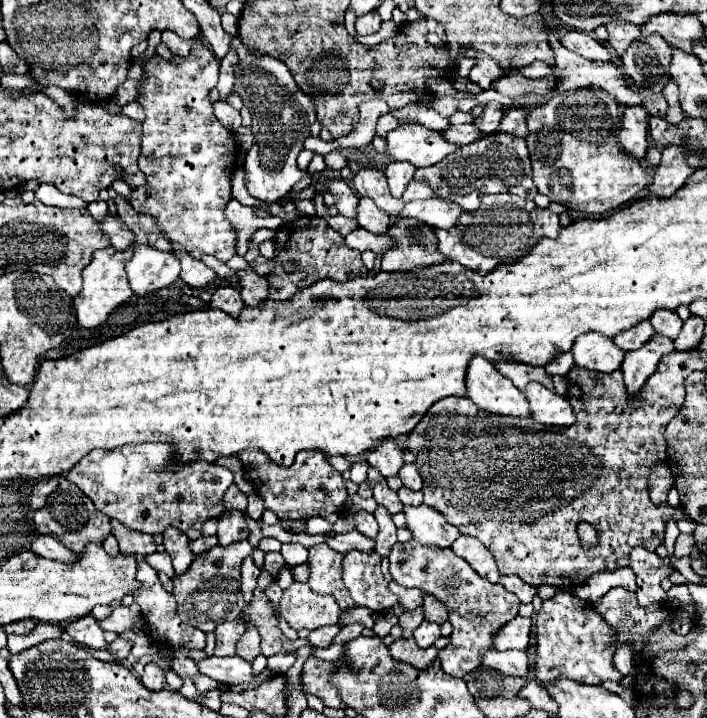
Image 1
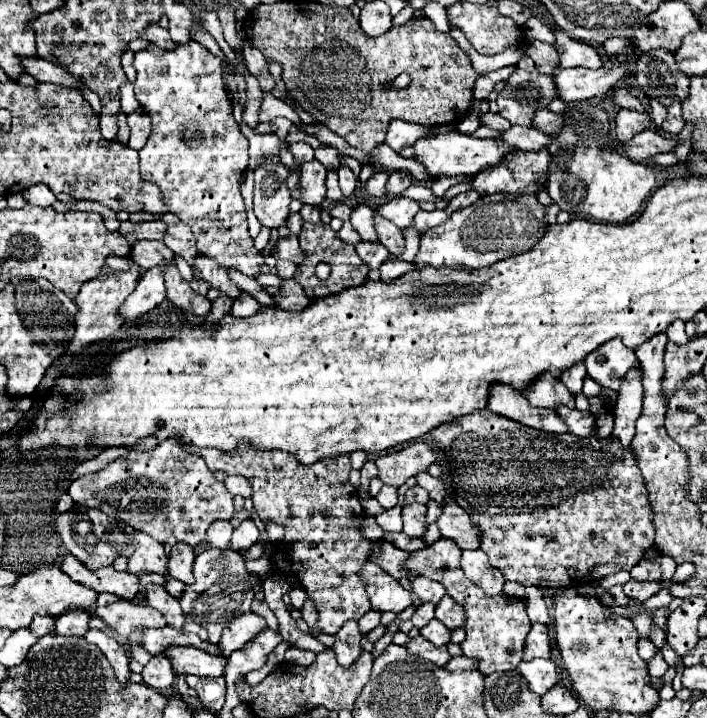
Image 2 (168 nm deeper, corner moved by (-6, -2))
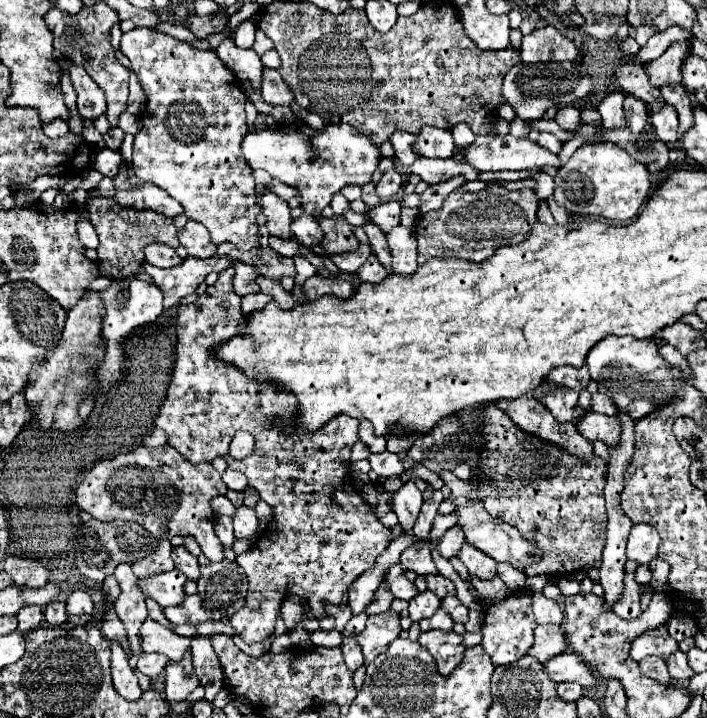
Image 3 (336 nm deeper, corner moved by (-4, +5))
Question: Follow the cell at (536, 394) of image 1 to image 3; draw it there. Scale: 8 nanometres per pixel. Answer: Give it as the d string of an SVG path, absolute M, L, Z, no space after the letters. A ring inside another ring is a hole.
M595 411L585 413L575 425L577 425L577 431L585 439L589 439L589 441L601 439L607 447L609 447L609 443L613 443L613 439L617 439L617 431L621 431L617 417L609 417L609 415L595 413Z

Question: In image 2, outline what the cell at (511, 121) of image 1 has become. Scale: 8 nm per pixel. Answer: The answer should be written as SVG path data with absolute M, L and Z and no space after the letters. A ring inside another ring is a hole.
M537 110L531 126L545 134L555 134L555 130L559 130L559 126L563 126L563 116L553 114L551 110Z

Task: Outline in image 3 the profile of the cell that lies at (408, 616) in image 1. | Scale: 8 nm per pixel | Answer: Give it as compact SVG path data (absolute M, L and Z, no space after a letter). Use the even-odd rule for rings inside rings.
M431 591L419 593L417 597L413 597L409 601L409 617L413 621L421 621L421 619L431 617L439 609L439 601L441 599L437 599L437 595L433 595Z

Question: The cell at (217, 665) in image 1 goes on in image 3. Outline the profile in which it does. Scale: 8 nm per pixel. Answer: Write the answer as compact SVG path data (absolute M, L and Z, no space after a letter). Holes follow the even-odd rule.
M147 619L141 627L141 637L143 637L143 651L145 653L163 653L167 655L171 661L181 661L187 653L189 653L189 647L191 647L191 641L193 637L183 637L183 635L177 635L175 631L155 623L153 619Z

